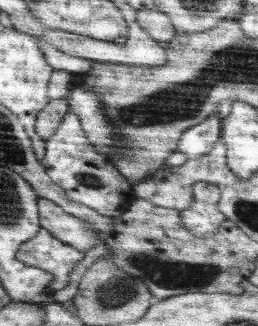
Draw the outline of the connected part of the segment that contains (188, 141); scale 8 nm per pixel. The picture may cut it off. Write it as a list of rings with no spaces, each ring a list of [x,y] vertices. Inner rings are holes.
[[[217,113],[206,117],[202,124],[184,132],[178,143],[178,150],[186,159],[206,155],[221,137],[222,119]]]

